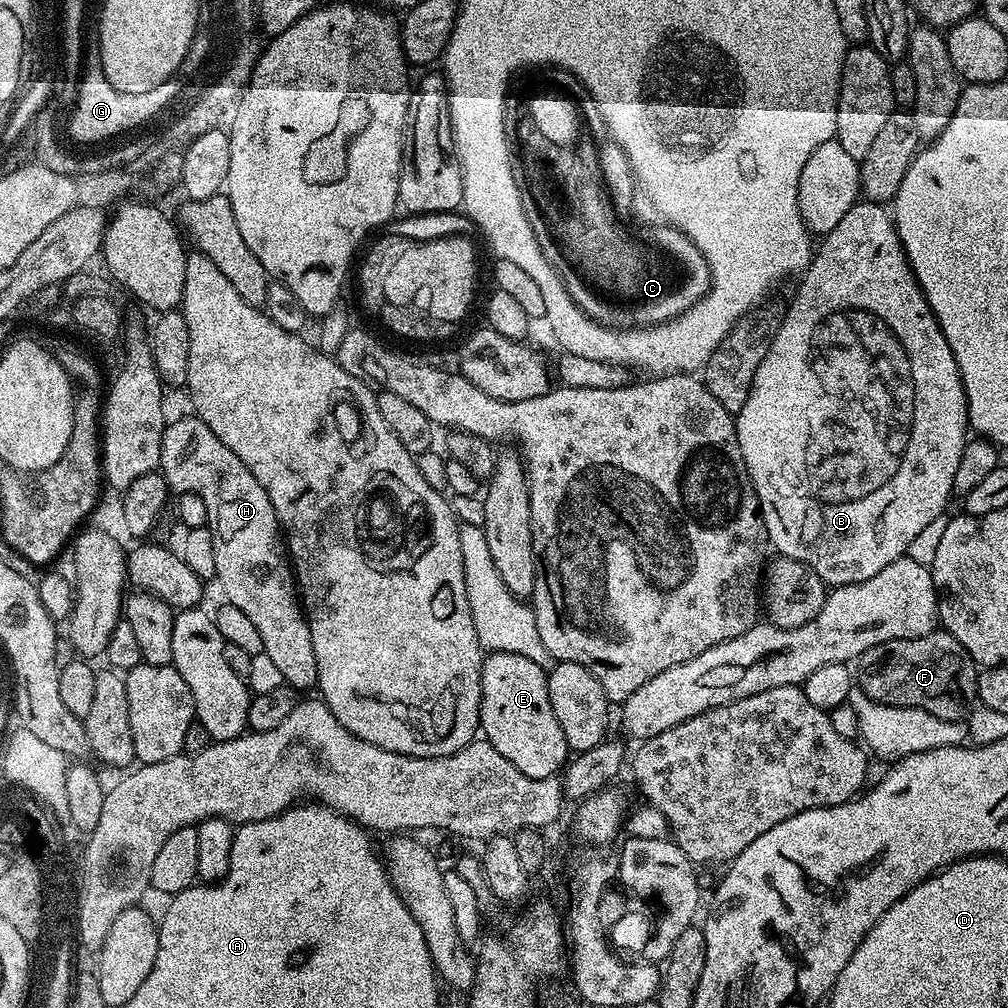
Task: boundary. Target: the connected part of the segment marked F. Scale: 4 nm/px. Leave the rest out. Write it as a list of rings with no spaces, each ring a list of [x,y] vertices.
[[[933,630],[929,636],[919,636],[909,640],[888,640],[884,644],[874,646],[860,655],[858,667],[855,669],[855,683],[874,702],[889,704],[890,706],[906,706],[907,708],[921,708],[934,718],[967,721],[970,710],[978,703],[976,695],[976,677],[978,665],[970,658],[970,654],[948,632]]]

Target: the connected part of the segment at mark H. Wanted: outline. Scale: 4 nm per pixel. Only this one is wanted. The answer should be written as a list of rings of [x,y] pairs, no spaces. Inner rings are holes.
[[[187,414],[169,423],[162,434],[162,454],[160,455],[161,476],[173,493],[193,492],[206,502],[207,527],[211,529],[214,542],[214,561],[217,563],[215,583],[220,583],[227,603],[237,606],[253,622],[261,635],[263,651],[269,655],[277,669],[281,671],[285,683],[292,689],[302,689],[317,685],[317,663],[307,617],[304,615],[298,597],[294,570],[287,553],[287,543],[281,532],[280,522],[274,513],[273,502],[266,490],[258,483],[246,464],[219,440],[218,434],[206,426],[199,416]]]

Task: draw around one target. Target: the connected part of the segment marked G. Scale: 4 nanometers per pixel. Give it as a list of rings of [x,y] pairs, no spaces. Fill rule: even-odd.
[[[92,42],[83,49],[82,71],[79,73],[80,107],[74,107],[76,116],[68,116],[66,124],[68,132],[80,144],[96,144],[99,140],[108,140],[111,136],[120,136],[131,128],[147,122],[156,116],[180,92],[179,79],[173,78],[154,86],[154,90],[146,90],[146,94],[126,94],[118,90],[106,78],[102,70],[99,43]]]

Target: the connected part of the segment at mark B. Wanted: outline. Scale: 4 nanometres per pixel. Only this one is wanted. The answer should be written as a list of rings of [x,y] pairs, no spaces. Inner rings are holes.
[[[871,202],[853,205],[838,226],[819,241],[798,283],[796,297],[788,313],[779,321],[768,353],[754,374],[749,396],[740,412],[735,413],[738,446],[746,462],[748,477],[758,494],[760,513],[771,547],[781,556],[789,556],[811,566],[825,585],[866,582],[866,578],[874,578],[878,570],[883,570],[890,566],[890,562],[905,555],[914,538],[930,522],[934,522],[934,518],[945,515],[948,496],[953,495],[954,474],[958,470],[958,462],[962,462],[964,446],[970,439],[968,399],[962,386],[958,362],[954,362],[954,354],[950,350],[950,342],[946,342],[946,334],[942,334],[920,284],[914,278],[904,247],[900,245],[896,225],[881,205]]]

